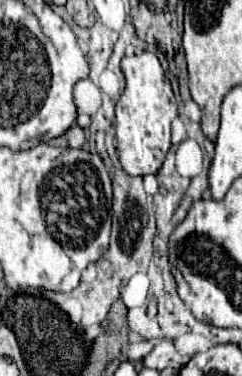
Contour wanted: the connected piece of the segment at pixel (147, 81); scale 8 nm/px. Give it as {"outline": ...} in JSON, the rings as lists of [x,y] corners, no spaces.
{"outline":[[[147,50],[141,54],[123,56],[121,70],[127,82],[115,106],[117,152],[119,152],[121,166],[131,176],[157,174],[171,146],[171,122],[177,116],[177,102],[171,90],[171,82],[165,76],[159,58]]]}

